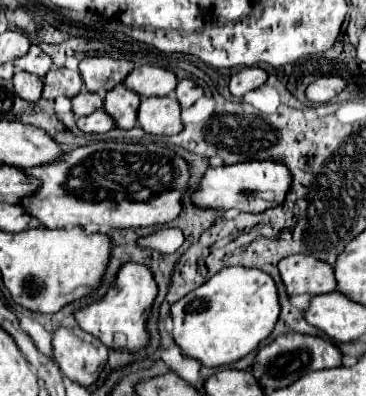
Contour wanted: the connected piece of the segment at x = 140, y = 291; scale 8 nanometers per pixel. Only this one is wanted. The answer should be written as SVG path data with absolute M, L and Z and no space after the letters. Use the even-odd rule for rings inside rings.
M124 263L116 275L116 281L110 285L110 289L102 295L102 299L90 301L86 307L78 309L74 313L76 325L94 337L98 337L106 347L118 349L118 351L140 351L144 345L148 345L148 331L144 327L144 321L150 315L152 303L156 299L156 281L146 265L140 263Z

